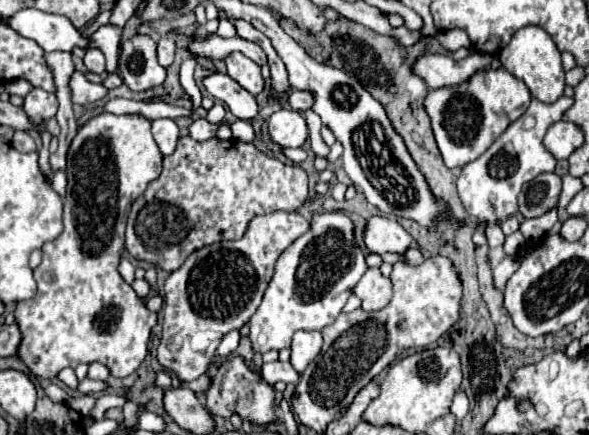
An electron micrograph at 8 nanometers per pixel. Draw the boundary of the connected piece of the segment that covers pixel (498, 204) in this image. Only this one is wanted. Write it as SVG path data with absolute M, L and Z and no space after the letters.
M561 96L553 104L533 98L521 118L509 124L509 128L477 160L463 166L457 190L469 216L477 220L505 220L517 212L517 194L521 192L521 186L541 172L551 172L555 168L555 158L545 150L543 136L551 124L563 118L571 104L573 100L567 96Z

